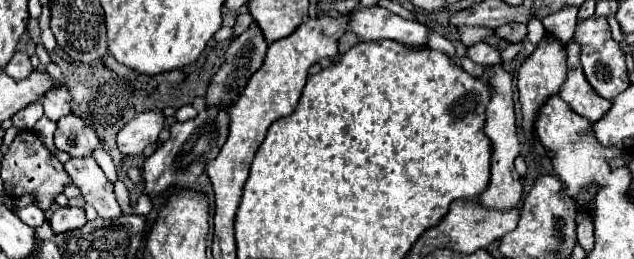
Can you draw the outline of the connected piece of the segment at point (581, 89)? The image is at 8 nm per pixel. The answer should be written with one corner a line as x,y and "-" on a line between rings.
570,39
570,43
566,43
566,51
568,75
564,85
560,87
560,97
570,105
572,111
594,123
602,119
602,115
606,115
606,111
610,109
610,101
600,97
586,81
580,65
580,45
574,43
574,39

